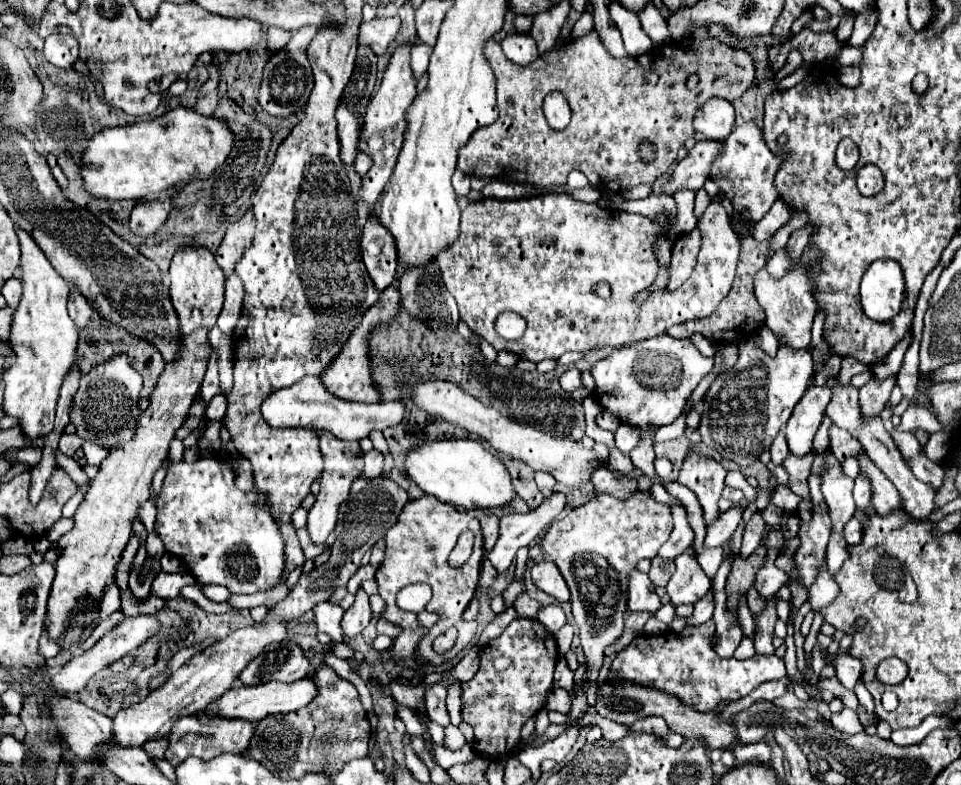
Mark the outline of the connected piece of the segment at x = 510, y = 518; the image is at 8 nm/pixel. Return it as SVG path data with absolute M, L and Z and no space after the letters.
M555 491L537 509L525 515L519 515L519 513L503 515L501 535L495 547L487 553L491 565L497 571L505 571L515 561L515 553L521 547L531 545L547 529L547 525L551 525L551 521L565 509L565 505L567 505L565 493Z

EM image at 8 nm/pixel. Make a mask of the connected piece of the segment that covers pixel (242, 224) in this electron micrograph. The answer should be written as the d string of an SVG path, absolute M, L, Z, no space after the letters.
M247 211L239 221L227 225L225 237L223 237L223 241L215 253L215 259L217 259L219 267L225 271L225 275L233 273L235 263L243 255L243 249L247 249L247 245L251 245L253 233L255 233L253 211Z

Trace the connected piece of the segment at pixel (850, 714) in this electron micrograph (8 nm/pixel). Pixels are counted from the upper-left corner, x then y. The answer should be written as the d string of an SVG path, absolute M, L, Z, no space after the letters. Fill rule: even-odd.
M843 707L841 713L837 713L837 715L831 717L831 725L833 725L835 729L839 729L839 731L843 731L843 733L851 733L851 735L863 731L863 725L859 723L857 713L855 713L853 709L847 709L847 707Z

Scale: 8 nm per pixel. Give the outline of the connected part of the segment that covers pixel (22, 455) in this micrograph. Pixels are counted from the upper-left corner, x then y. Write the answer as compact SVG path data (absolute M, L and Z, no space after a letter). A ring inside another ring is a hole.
M29 447L25 451L19 451L19 461L29 463L31 467L35 467L41 461L41 449L39 447Z

